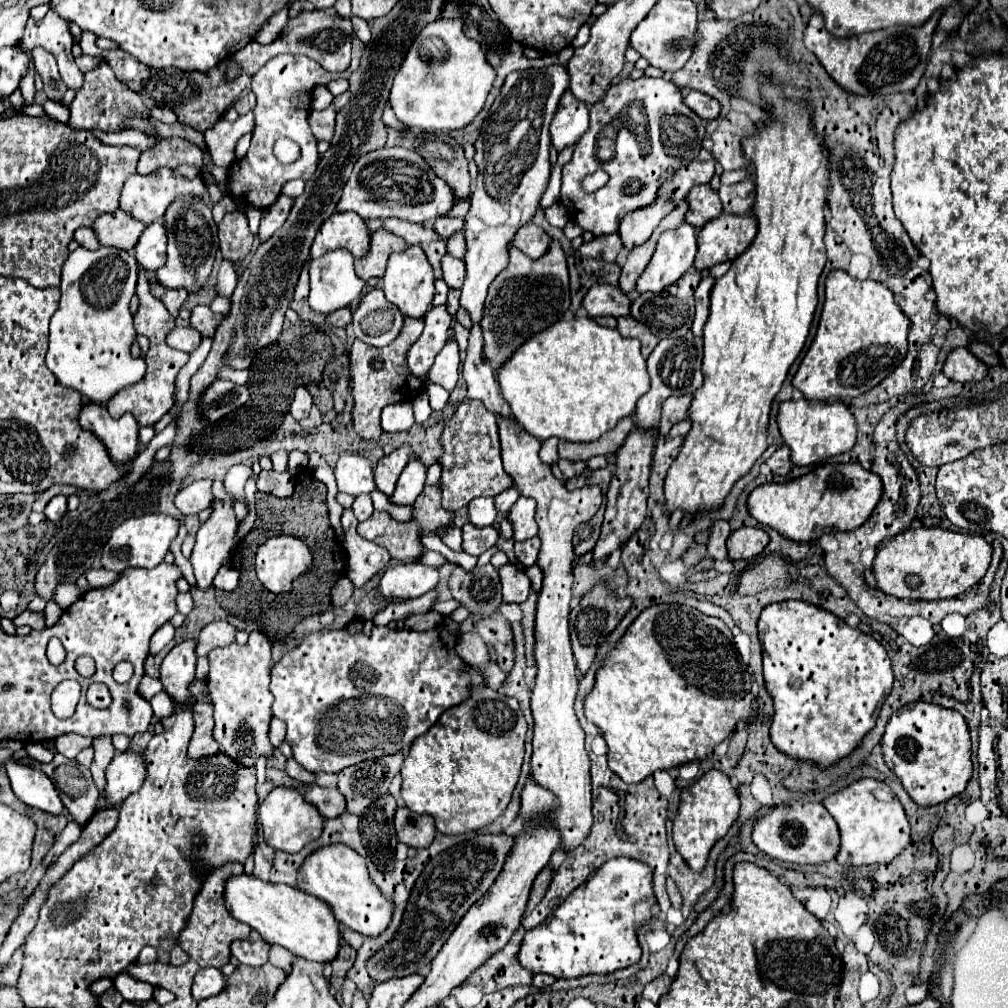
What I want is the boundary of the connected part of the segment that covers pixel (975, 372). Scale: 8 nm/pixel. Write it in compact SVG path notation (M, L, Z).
M956 348L948 354L942 372L954 382L980 382L988 374L988 368L970 350Z

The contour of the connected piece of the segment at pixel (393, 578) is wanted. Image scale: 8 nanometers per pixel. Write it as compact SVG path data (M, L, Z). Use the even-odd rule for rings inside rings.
M420 562L386 568L380 578L380 592L386 598L418 598L436 588L438 570Z

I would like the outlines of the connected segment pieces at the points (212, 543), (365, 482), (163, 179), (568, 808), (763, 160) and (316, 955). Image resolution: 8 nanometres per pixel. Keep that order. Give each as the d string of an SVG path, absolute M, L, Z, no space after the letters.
M213 482L212 485L213 497L216 498L216 504L214 504L214 512L212 516L200 526L198 534L196 534L196 546L194 546L194 552L190 556L190 562L194 566L194 576L196 576L196 582L198 582L198 588L200 590L208 590L212 586L212 580L214 576L218 574L218 570L222 568L222 562L226 558L230 558L230 552L232 552L232 546L236 546L236 528L238 528L238 520L234 516L234 510L230 506L232 502L232 496L224 490L223 482Z
M342 454L336 464L336 482L338 490L360 496L368 494L376 488L372 478L370 462L360 454Z
M180 164L176 168L156 168L152 174L132 174L124 188L120 198L120 208L128 212L128 216L136 216L136 220L144 222L146 226L152 222L158 222L164 218L164 212L168 210L168 204L176 200L176 196L204 196L204 178L202 172L190 164Z
M496 416L498 418L498 436L500 436L500 446L502 446L502 462L504 470L512 476L514 486L520 490L522 496L534 498L536 500L536 522L538 522L538 538L542 542L540 546L540 556L538 556L538 566L544 572L544 586L540 590L538 598L538 612L536 612L536 666L538 666L538 676L536 676L536 686L532 690L532 716L534 716L534 754L532 754L532 778L536 778L536 784L542 788L548 788L556 796L556 812L552 812L552 818L556 828L560 828L560 848L570 854L576 846L588 838L590 828L592 828L592 794L590 794L590 760L584 748L584 730L576 718L574 712L574 702L578 694L578 676L576 676L576 664L570 648L570 626L568 626L568 616L570 616L570 586L572 586L572 562L574 562L574 550L572 550L572 534L578 524L584 520L590 520L600 504L602 504L602 492L598 486L588 486L580 488L574 492L568 492L562 482L558 482L550 470L548 464L544 464L538 456L540 452L540 440L534 436L526 434L524 428L516 424L516 420L506 418L506 416Z
M768 78L762 80L762 94L774 106L772 112L770 112L770 122L766 124L764 130L758 130L752 138L748 138L748 140L742 142L744 144L746 158L750 158L752 164L754 164L754 168L756 168L756 202L754 202L752 214L758 220L758 234L752 240L752 244L732 262L730 270L722 278L716 280L716 284L712 288L712 294L710 294L710 316L708 316L708 322L704 326L704 362L702 362L704 384L694 392L694 400L692 400L692 404L688 408L688 420L692 422L692 428L686 434L684 444L680 448L680 454L672 462L672 466L670 466L668 474L666 474L666 480L664 480L664 496L666 496L666 508L664 508L664 512L668 512L668 516L672 512L680 510L684 518L698 518L704 512L716 512L716 510L720 510L724 506L724 496L728 496L728 492L732 490L732 486L736 484L736 480L740 480L742 476L746 476L750 472L750 468L756 464L756 460L766 452L766 448L768 448L768 442L766 442L766 436L768 436L768 418L770 418L772 400L780 392L780 386L782 386L782 382L784 382L784 378L786 378L792 362L798 358L798 354L804 348L804 342L806 342L806 336L808 336L808 330L810 330L810 322L812 322L812 316L814 316L814 310L816 310L816 304L818 304L816 288L818 288L818 278L822 274L822 268L826 264L824 214L822 214L822 208L826 204L826 196L828 196L828 188L830 188L830 182L828 182L828 158L824 156L822 142L812 132L812 122L808 120L810 118L810 110L808 108L800 106L794 100L786 102L782 98L780 88L776 88L774 84L770 84Z
M240 874L224 886L224 900L230 914L256 930L268 944L284 946L294 956L314 962L332 962L338 954L340 930L330 906L298 888L264 882L254 874Z

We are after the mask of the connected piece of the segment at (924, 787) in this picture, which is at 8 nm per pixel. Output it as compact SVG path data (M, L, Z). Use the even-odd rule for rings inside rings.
M914 702L896 710L882 738L886 764L900 778L910 798L920 806L934 806L964 792L972 778L972 740L964 716L930 702Z

